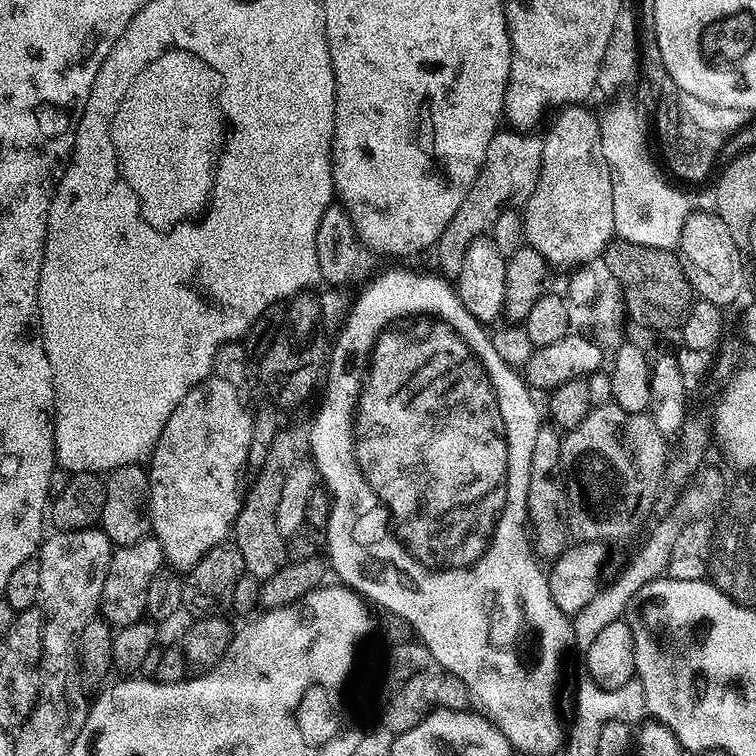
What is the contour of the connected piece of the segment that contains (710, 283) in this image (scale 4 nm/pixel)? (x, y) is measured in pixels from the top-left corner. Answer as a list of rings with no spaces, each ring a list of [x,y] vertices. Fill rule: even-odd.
[[[691,211],[683,224],[678,245],[678,255],[688,284],[701,298],[721,308],[727,308],[742,294],[746,274],[742,268],[740,249],[730,236],[730,230],[715,211]]]

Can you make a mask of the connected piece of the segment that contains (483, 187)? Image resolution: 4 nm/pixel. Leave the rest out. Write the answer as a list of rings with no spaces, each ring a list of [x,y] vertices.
[[[498,130],[494,138],[490,138],[490,146],[486,146],[486,158],[482,162],[482,170],[470,186],[470,194],[462,198],[462,206],[450,218],[450,226],[442,230],[436,240],[434,253],[440,263],[439,271],[445,277],[455,278],[462,270],[462,261],[466,258],[466,250],[470,250],[470,242],[479,236],[488,236],[500,215],[508,209],[523,209],[528,199],[538,186],[540,172],[544,169],[544,141],[528,130]]]

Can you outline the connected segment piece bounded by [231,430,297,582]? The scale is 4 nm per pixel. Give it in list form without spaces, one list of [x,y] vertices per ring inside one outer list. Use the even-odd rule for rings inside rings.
[[[277,430],[274,442],[270,442],[266,462],[255,473],[256,481],[249,488],[247,485],[243,493],[240,513],[236,515],[236,522],[232,525],[231,535],[234,537],[236,549],[242,554],[245,573],[255,576],[261,582],[268,576],[278,573],[278,570],[289,562],[288,545],[285,536],[278,530],[276,511],[278,501],[282,499],[282,486],[286,486],[291,468],[297,463],[295,460],[295,434]]]

